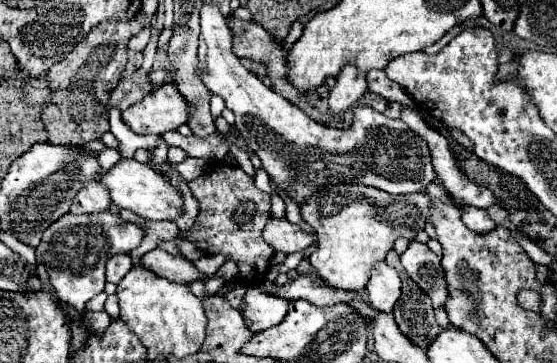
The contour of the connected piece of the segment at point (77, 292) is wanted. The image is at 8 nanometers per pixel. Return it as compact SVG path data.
M109 211L97 215L73 215L65 213L61 219L51 223L39 243L37 259L47 267L51 285L57 297L69 303L77 311L85 311L85 303L103 291L105 287L105 263L111 255L129 253L143 239L141 227L123 221Z

